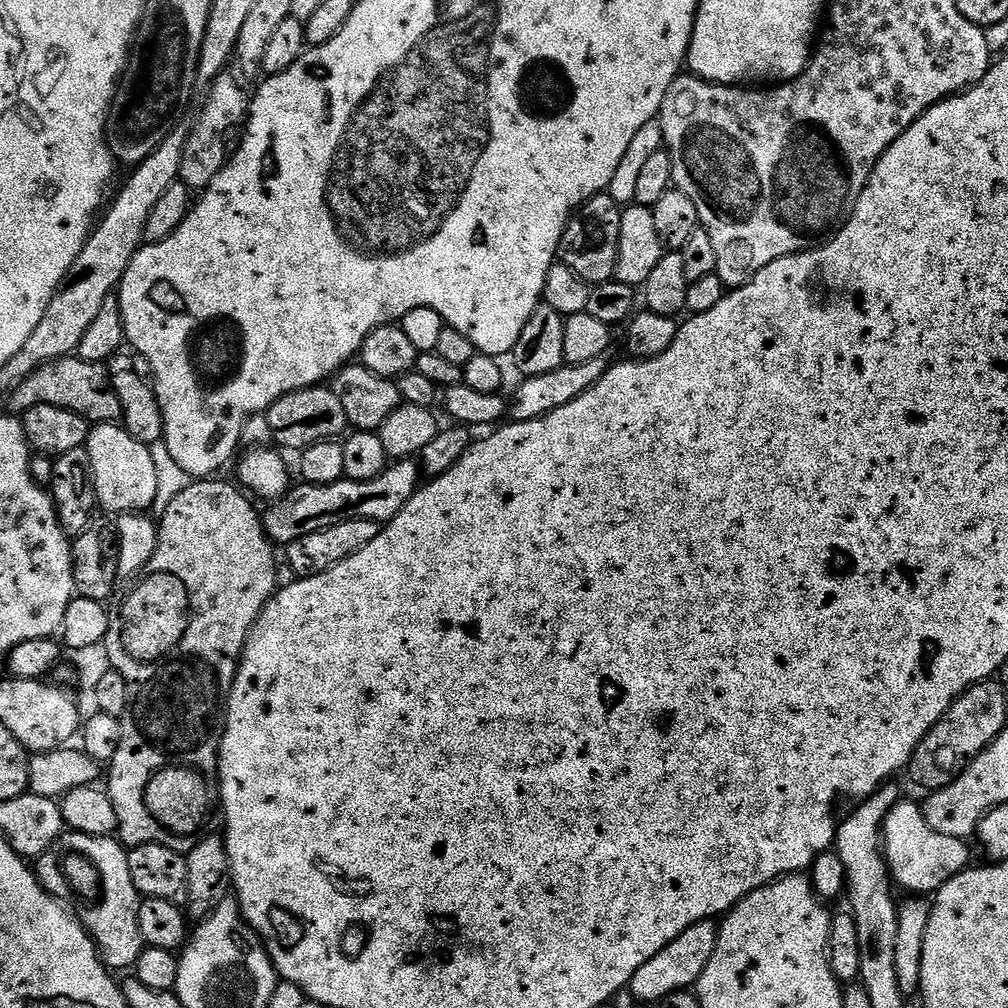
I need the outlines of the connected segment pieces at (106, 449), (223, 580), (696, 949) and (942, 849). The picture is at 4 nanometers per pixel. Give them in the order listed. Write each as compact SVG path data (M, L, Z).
M116 422L95 425L89 431L86 447L94 474L97 505L111 514L147 513L154 502L154 494L158 494L158 474L154 470L151 447L130 438L128 431Z
M200 478L186 486L186 490L182 490L182 494L178 494L178 498L166 506L166 514L158 520L158 546L148 567L176 575L190 589L194 618L189 620L182 642L174 649L171 659L158 666L134 665L132 660L117 650L110 651L108 656L112 663L109 665L115 672L122 674L122 678L126 678L130 690L130 704L120 717L122 742L118 742L118 754L114 754L111 764L106 768L106 791L110 802L114 802L114 814L118 814L116 832L121 845L129 849L164 840L164 832L160 832L153 814L148 812L150 802L144 797L144 780L148 780L148 776L152 776L160 764L188 760L188 764L212 768L213 762L220 762L220 743L228 717L228 699L236 671L240 668L240 656L244 653L244 644L260 612L276 592L274 576L278 563L277 549L264 533L261 513L256 513L255 506L235 483L227 484L220 479Z
M703 920L678 934L670 946L658 950L658 954L654 954L654 958L650 958L650 962L646 962L638 974L634 974L630 985L632 997L641 1005L656 1006L670 994L691 989L698 982L702 970L706 970L706 962L710 962L714 954L717 931L717 925L712 920Z
M908 798L901 799L900 803L893 806L890 814L884 823L882 833L882 843L884 845L884 858L888 862L888 870L892 874L895 887L897 889L905 888L908 894L935 894L950 878L954 878L959 872L969 867L967 843L958 838L950 838L950 834L938 834L926 822L923 807L919 803Z

